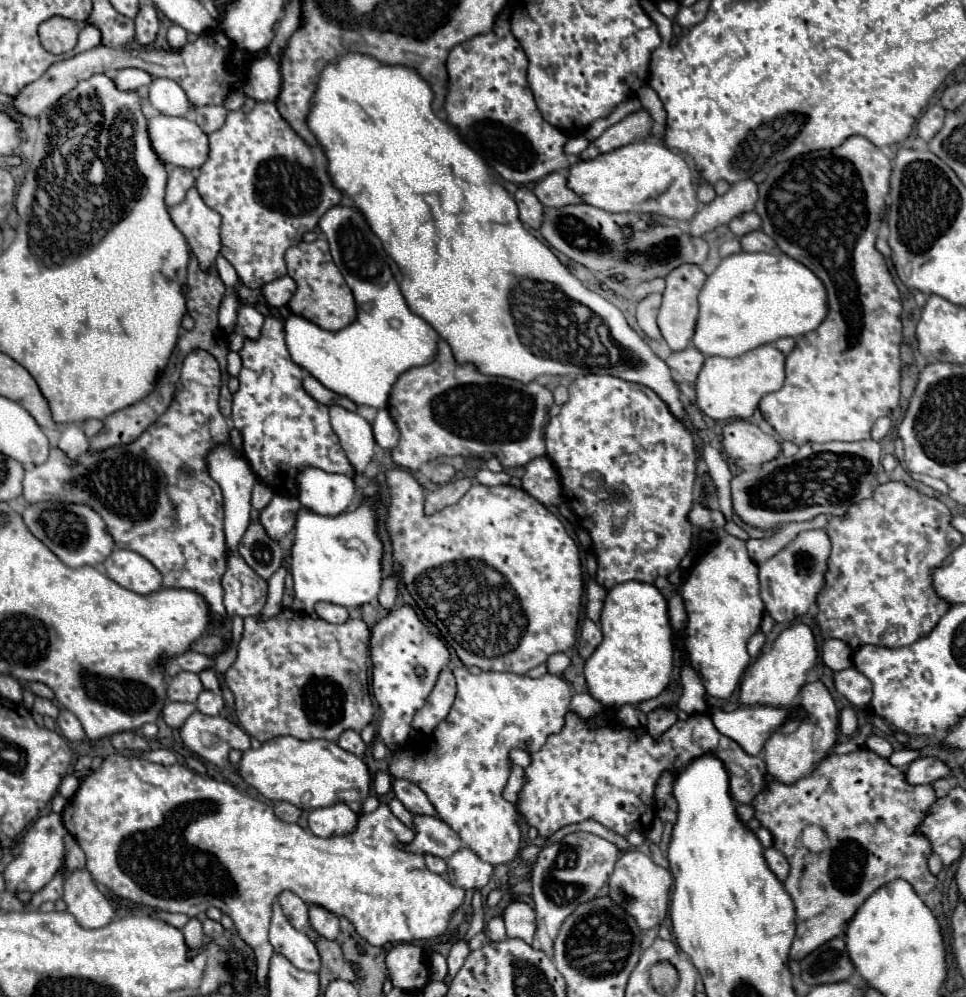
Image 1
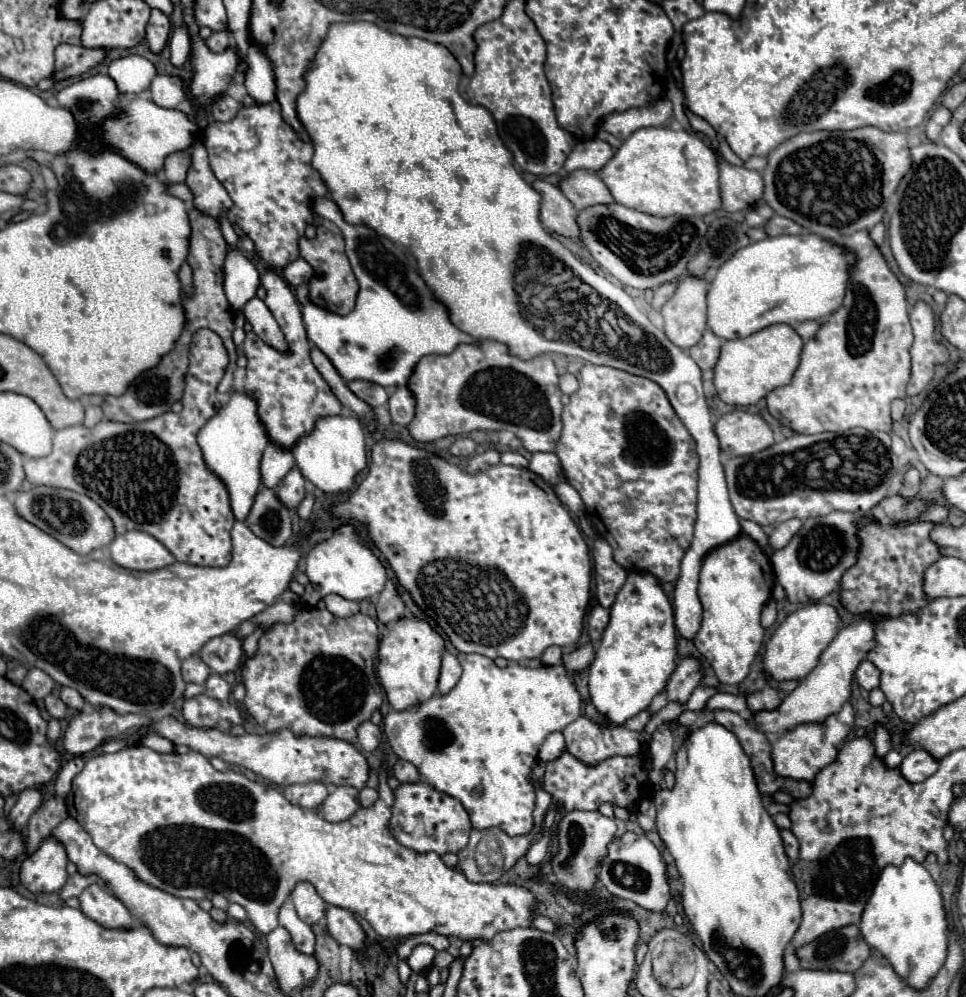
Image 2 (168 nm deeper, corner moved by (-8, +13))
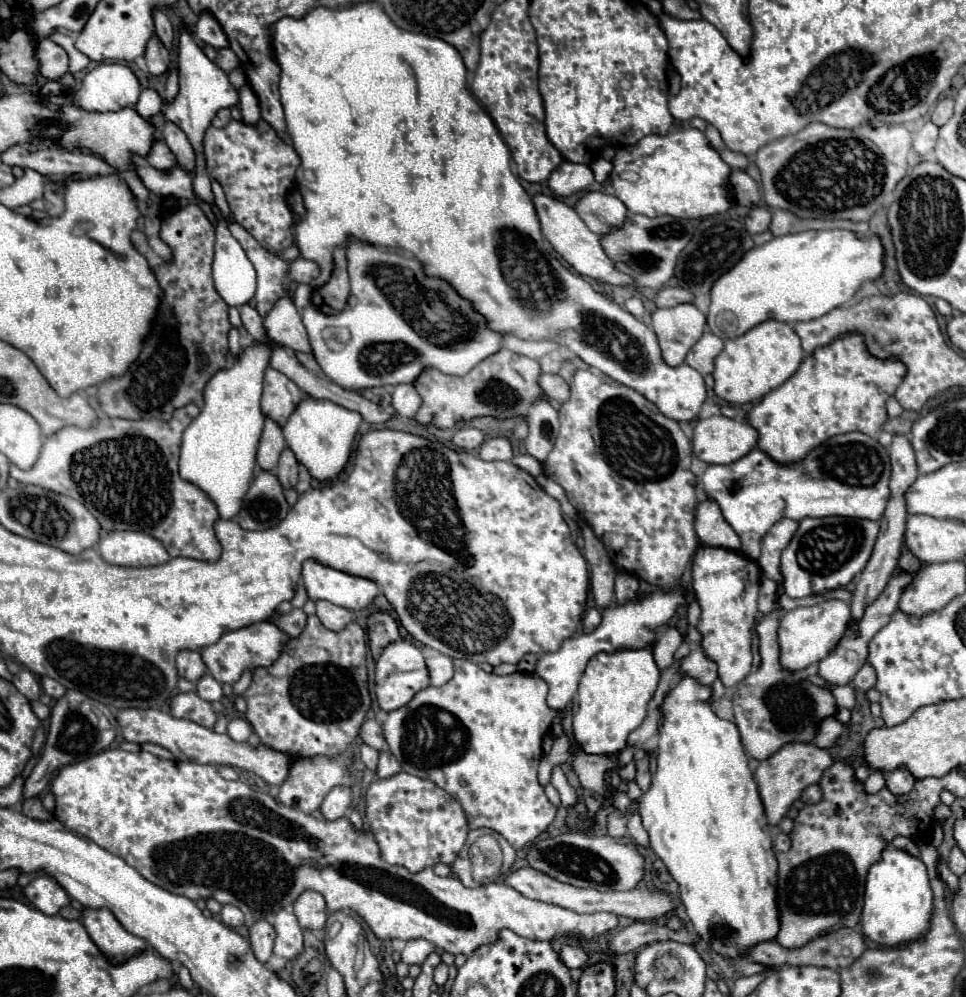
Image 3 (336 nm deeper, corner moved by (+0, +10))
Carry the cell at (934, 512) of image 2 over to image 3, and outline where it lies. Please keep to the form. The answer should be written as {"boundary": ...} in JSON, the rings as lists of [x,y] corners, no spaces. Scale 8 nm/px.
{"boundary":[[[821,517],[803,519],[797,533],[781,553],[781,587],[791,599],[821,595],[831,589],[845,587],[857,573],[863,571],[873,551],[879,527],[867,519]]]}

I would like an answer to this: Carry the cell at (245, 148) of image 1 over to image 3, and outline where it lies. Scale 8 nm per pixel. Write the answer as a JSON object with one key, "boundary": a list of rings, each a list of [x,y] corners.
{"boundary":[[[259,119],[255,125],[231,121],[221,129],[209,127],[203,139],[203,153],[207,161],[207,175],[221,183],[233,219],[273,255],[291,247],[295,237],[287,193],[293,187],[295,171],[301,165],[295,149],[285,145],[267,121]]]}

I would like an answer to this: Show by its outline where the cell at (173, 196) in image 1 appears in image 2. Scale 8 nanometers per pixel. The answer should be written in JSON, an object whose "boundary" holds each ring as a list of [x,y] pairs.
{"boundary":[[[187,150],[169,154],[165,158],[165,168],[163,168],[167,182],[171,182],[171,184],[185,182],[185,176],[187,176],[187,170],[189,170],[189,162],[191,162],[191,154]]]}

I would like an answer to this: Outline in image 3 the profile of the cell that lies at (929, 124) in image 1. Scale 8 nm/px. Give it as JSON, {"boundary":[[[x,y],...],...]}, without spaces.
{"boundary":[[[927,121],[913,137],[913,149],[921,155],[921,157],[929,157],[933,153],[935,141],[937,141],[937,131],[939,127],[933,121]]]}

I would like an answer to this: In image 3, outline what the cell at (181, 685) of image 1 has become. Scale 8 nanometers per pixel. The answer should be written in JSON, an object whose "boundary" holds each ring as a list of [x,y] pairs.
{"boundary":[[[181,651],[177,655],[177,671],[179,677],[187,679],[187,681],[197,681],[207,673],[207,667],[199,655],[199,651]]]}

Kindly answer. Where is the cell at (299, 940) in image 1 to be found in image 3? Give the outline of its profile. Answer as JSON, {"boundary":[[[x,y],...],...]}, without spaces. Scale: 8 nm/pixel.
{"boundary":[[[281,909],[275,915],[275,931],[277,931],[277,939],[275,939],[275,947],[273,953],[285,959],[293,959],[303,951],[303,931],[297,923],[297,917],[285,909]]]}

